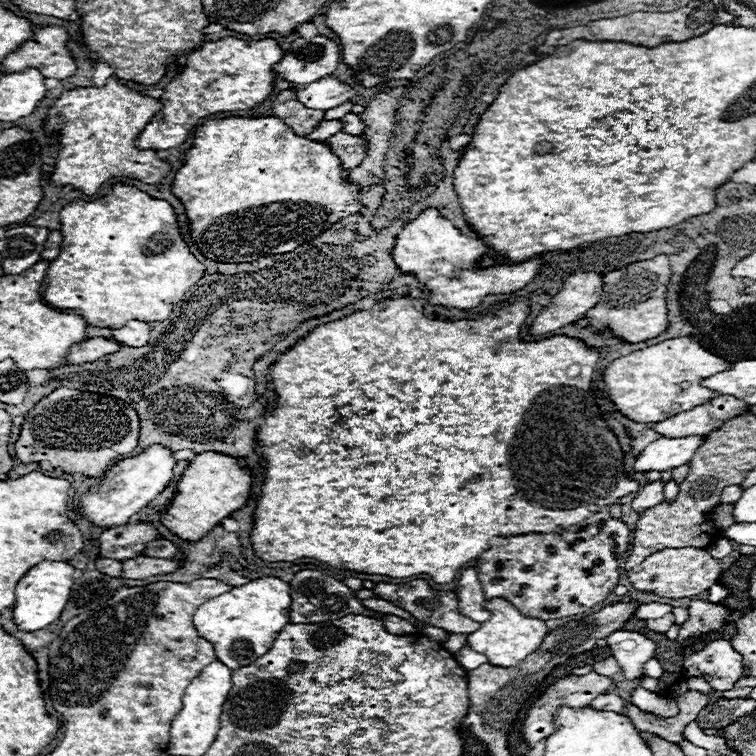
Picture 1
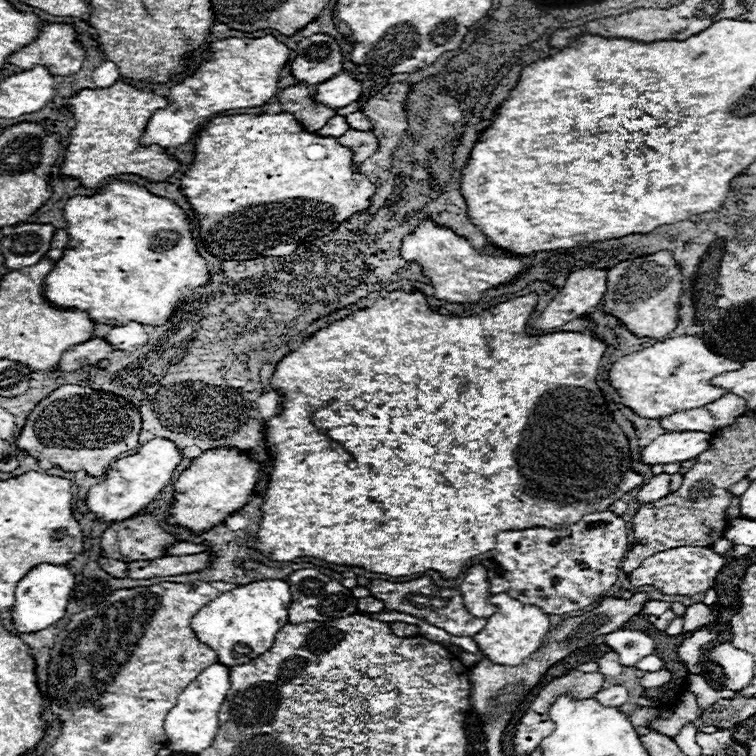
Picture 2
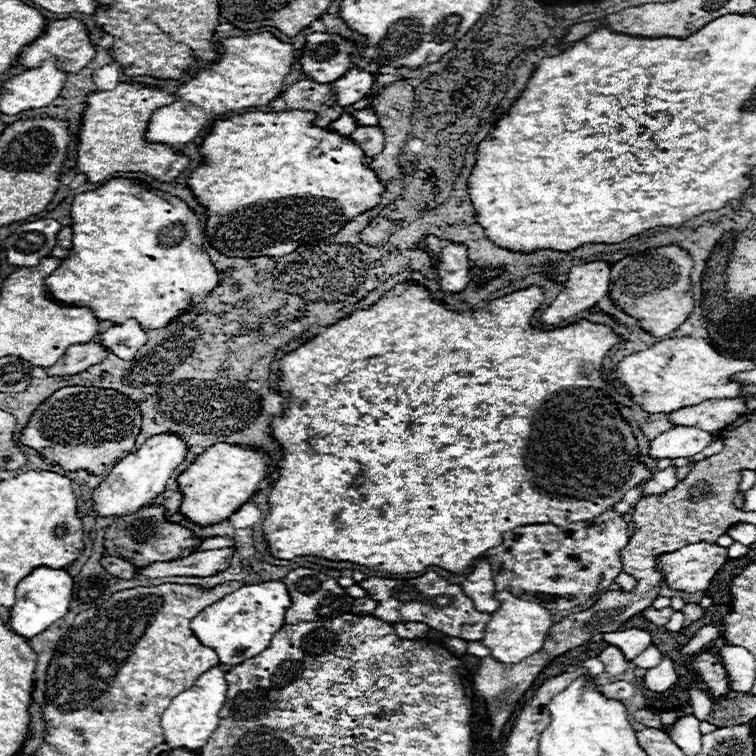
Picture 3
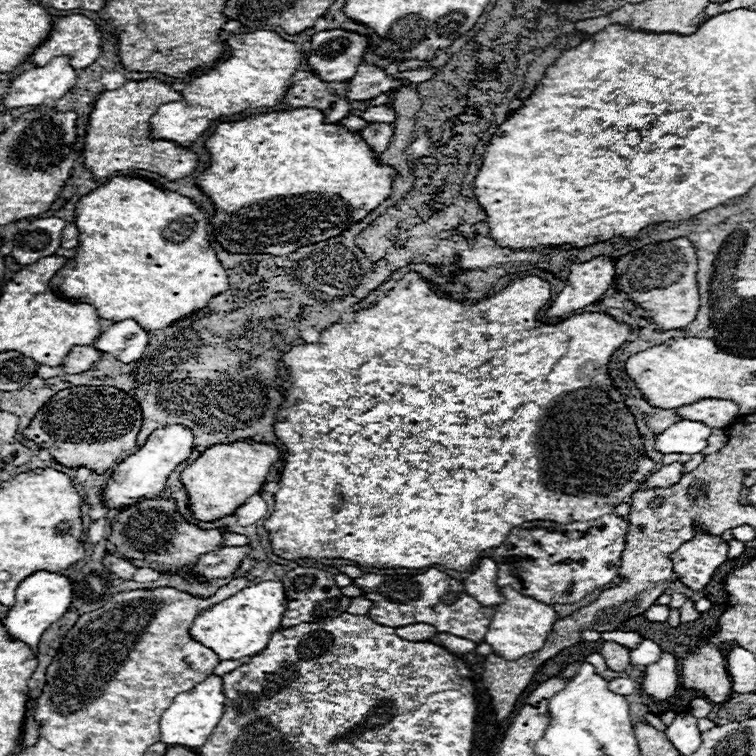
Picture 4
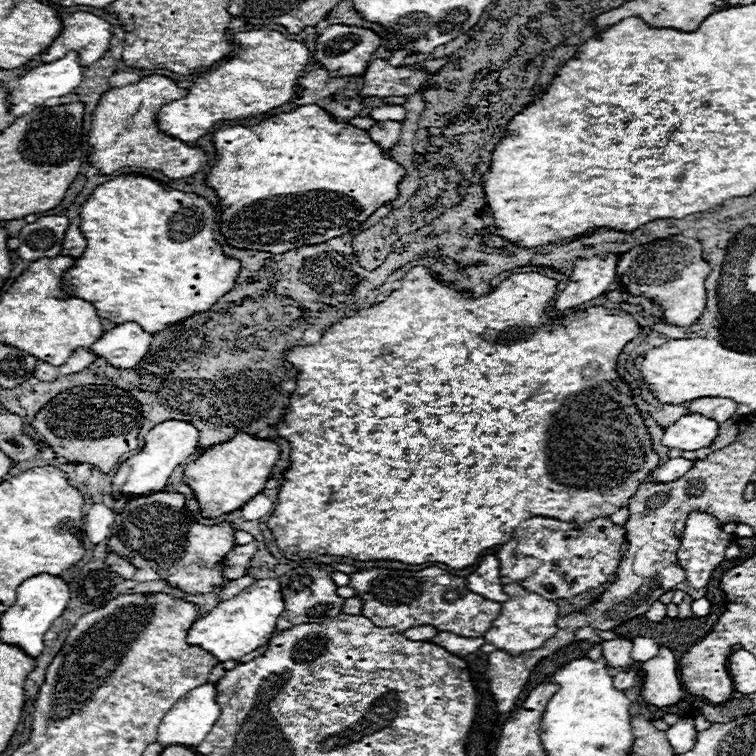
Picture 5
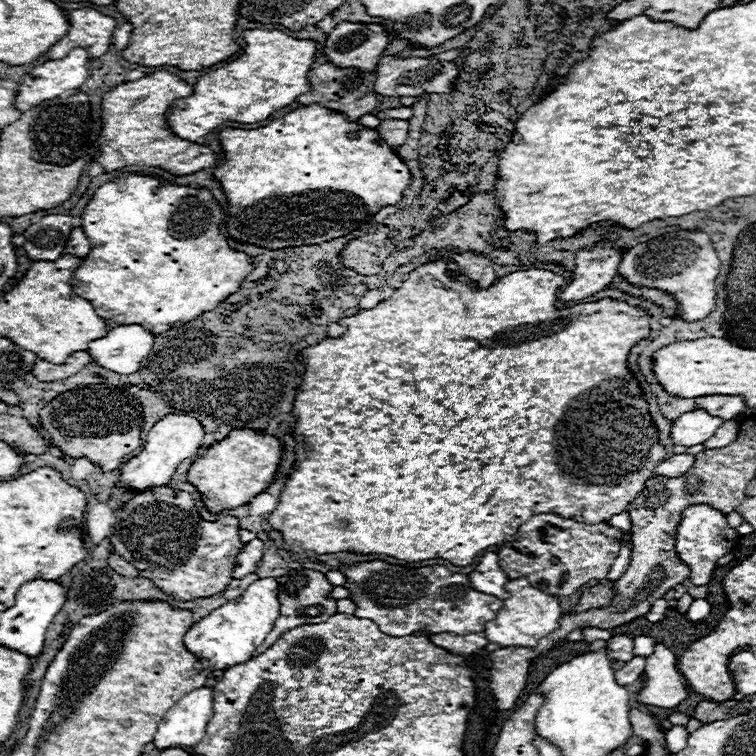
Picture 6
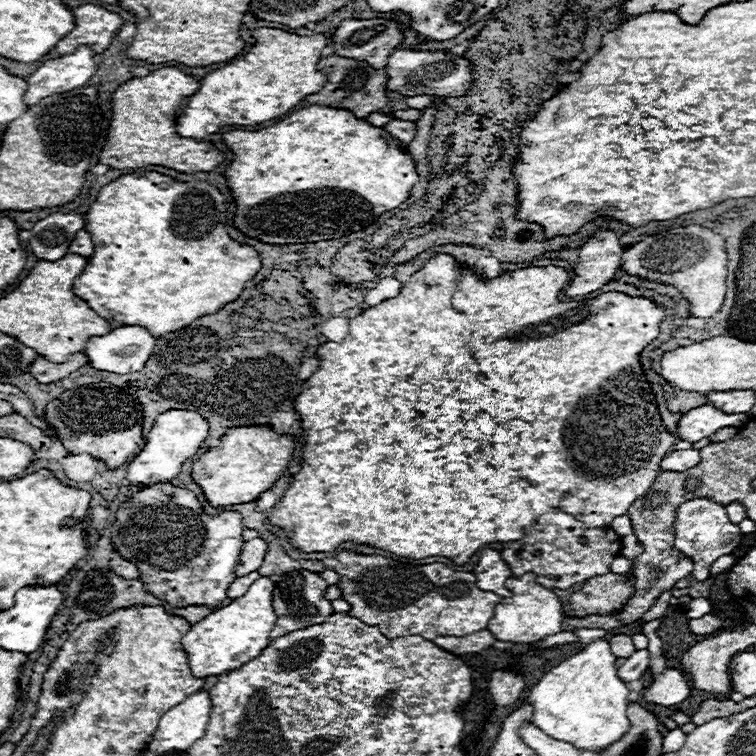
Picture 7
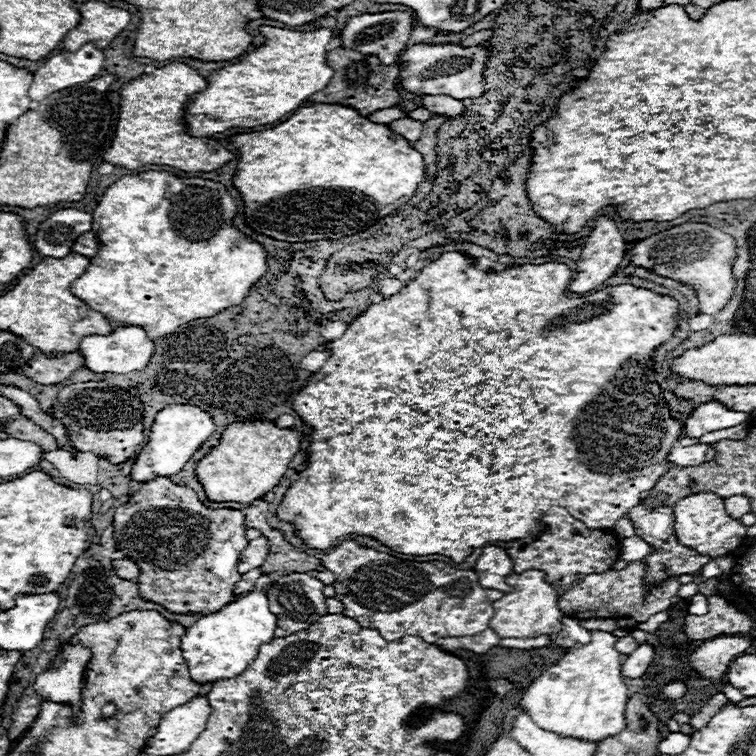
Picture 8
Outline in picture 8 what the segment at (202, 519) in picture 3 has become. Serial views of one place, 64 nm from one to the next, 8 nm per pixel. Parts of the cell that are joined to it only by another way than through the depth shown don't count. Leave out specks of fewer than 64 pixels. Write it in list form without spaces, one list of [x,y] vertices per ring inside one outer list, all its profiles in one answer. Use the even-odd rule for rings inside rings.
[[[236,422],[224,430],[220,444],[196,462],[196,476],[210,500],[252,504],[280,484],[300,442],[302,432],[294,428],[278,428],[274,422]]]

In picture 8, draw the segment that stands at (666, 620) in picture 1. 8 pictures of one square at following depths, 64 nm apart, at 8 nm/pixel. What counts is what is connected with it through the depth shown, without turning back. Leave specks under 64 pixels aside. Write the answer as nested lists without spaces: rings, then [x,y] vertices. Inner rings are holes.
[[[630,562],[624,570],[606,570],[600,574],[590,574],[584,580],[578,580],[570,590],[566,590],[558,598],[558,606],[564,614],[580,620],[632,616],[638,622],[644,622],[656,612],[670,608],[672,596],[676,596],[680,590],[678,576],[670,576],[668,580],[660,582],[650,592],[646,592],[644,576],[646,576],[646,562]]]

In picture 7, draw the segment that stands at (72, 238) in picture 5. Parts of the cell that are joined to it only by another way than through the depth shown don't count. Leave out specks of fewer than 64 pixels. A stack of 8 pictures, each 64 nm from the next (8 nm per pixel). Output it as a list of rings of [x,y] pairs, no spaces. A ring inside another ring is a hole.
[[[80,232],[80,234],[76,234],[76,240],[72,240],[72,248],[70,248],[70,252],[74,252],[74,254],[82,254],[82,256],[90,256],[92,250],[94,250],[94,242],[92,242],[92,238],[88,236],[88,232]]]

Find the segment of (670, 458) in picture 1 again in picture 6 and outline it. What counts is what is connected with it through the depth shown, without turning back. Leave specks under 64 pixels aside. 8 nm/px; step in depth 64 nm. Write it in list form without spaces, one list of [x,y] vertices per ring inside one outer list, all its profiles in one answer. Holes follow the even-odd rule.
[[[692,410],[682,414],[678,420],[674,420],[670,438],[674,444],[694,446],[714,436],[718,426],[722,426],[724,422],[726,420],[722,420],[720,416],[712,416],[706,410]]]

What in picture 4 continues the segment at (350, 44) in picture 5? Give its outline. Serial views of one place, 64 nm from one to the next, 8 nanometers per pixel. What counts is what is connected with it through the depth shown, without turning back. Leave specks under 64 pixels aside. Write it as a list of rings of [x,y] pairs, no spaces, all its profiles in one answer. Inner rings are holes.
[[[342,28],[316,32],[310,44],[312,48],[308,52],[308,64],[316,74],[320,74],[320,78],[328,82],[350,80],[370,48],[368,36]]]

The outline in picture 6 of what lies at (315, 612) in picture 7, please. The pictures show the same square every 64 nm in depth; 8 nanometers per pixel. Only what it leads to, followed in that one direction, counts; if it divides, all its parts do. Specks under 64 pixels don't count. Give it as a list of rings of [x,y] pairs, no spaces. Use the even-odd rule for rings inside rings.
[[[308,568],[292,570],[292,572],[286,572],[284,576],[280,576],[278,584],[280,584],[280,588],[278,588],[280,620],[276,620],[268,640],[264,640],[264,644],[258,650],[266,650],[268,646],[274,644],[274,640],[278,640],[278,636],[282,636],[284,632],[296,628],[296,626],[320,624],[320,622],[328,620],[332,614],[336,614],[336,600],[328,596],[328,592],[332,590],[332,584],[326,580],[326,576],[322,572],[308,570]]]

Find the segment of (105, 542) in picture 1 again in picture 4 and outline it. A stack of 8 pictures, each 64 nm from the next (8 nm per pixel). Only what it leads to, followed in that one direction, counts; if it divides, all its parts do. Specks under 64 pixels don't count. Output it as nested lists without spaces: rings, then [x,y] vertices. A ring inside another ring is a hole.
[[[148,498],[128,506],[114,518],[106,548],[108,554],[132,558],[132,564],[148,566],[162,574],[176,574],[184,566],[194,568],[200,556],[222,550],[224,534],[224,528],[202,530],[184,520],[176,510],[176,500],[172,498]]]

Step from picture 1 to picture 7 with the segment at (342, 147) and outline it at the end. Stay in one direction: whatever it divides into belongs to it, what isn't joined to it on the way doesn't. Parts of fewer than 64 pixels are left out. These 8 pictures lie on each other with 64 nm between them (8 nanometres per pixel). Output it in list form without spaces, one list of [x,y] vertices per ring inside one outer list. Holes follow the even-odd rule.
[[[390,120],[384,128],[390,136],[396,136],[396,140],[400,140],[402,144],[410,144],[412,138],[416,136],[416,124],[408,120]]]

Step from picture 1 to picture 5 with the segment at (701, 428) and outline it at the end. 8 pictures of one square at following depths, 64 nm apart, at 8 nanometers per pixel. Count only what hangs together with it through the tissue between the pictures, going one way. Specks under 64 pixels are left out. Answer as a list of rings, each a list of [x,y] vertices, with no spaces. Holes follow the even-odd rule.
[[[696,398],[690,402],[690,414],[702,414],[716,422],[730,420],[738,410],[738,404],[730,398]]]

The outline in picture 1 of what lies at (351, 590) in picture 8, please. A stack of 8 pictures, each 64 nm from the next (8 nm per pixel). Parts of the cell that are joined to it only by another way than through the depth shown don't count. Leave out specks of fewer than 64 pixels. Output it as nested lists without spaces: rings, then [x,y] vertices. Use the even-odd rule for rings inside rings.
[[[412,580],[412,582],[406,582],[406,584],[388,584],[388,582],[378,582],[372,592],[382,598],[382,600],[388,600],[392,602],[394,606],[410,612],[416,620],[420,622],[426,622],[426,624],[432,624],[436,628],[442,628],[450,634],[472,634],[476,632],[482,624],[480,622],[474,622],[466,616],[460,614],[458,610],[458,596],[456,592],[438,592],[434,588],[428,586],[426,580]]]

